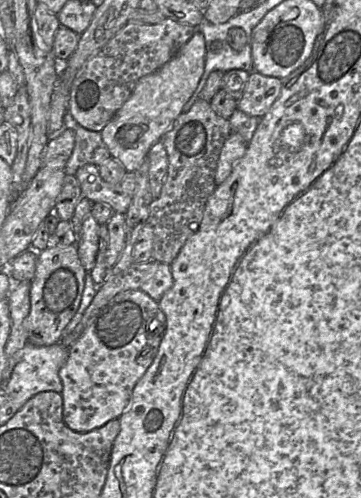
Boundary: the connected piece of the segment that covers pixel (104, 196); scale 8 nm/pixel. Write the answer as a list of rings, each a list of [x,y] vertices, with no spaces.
[[[93,163],[79,168],[74,175],[80,184],[82,197],[92,203],[105,203],[114,213],[125,214],[133,199],[136,188],[136,173],[127,172],[116,184],[104,181]]]

